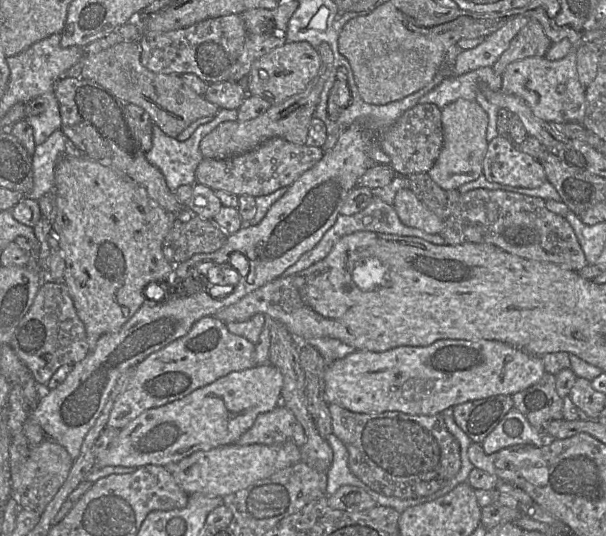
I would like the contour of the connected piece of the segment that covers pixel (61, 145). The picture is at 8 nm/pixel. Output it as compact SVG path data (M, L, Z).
M61 129L53 132L44 143L36 145L34 154L32 156L33 187L31 191L26 194L27 198L37 201L46 193L54 192L55 167L59 160L70 152L71 144Z

